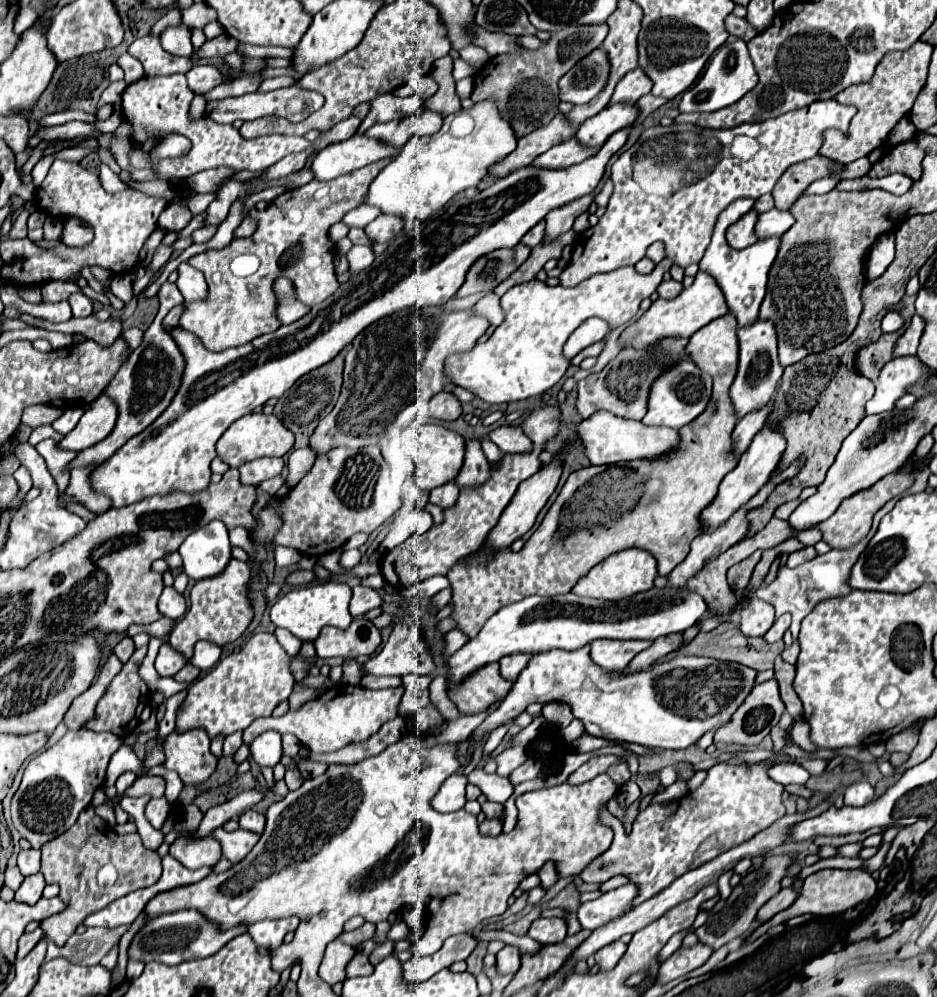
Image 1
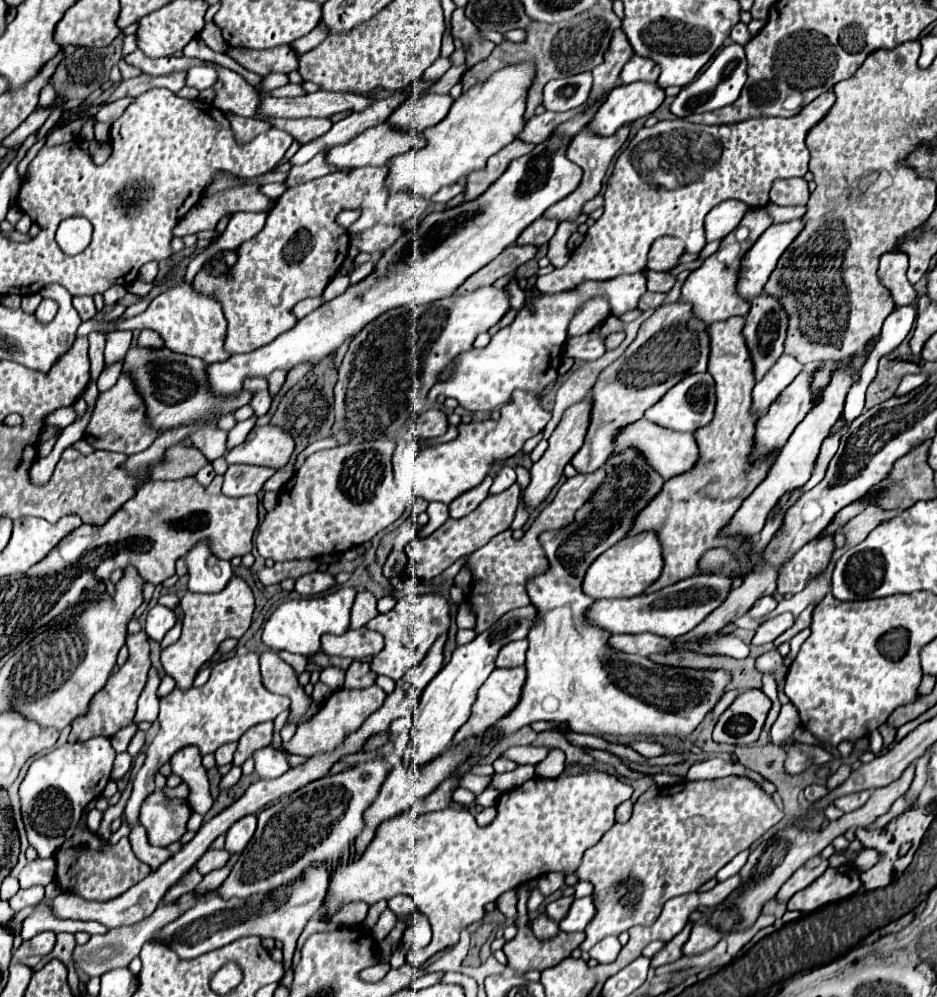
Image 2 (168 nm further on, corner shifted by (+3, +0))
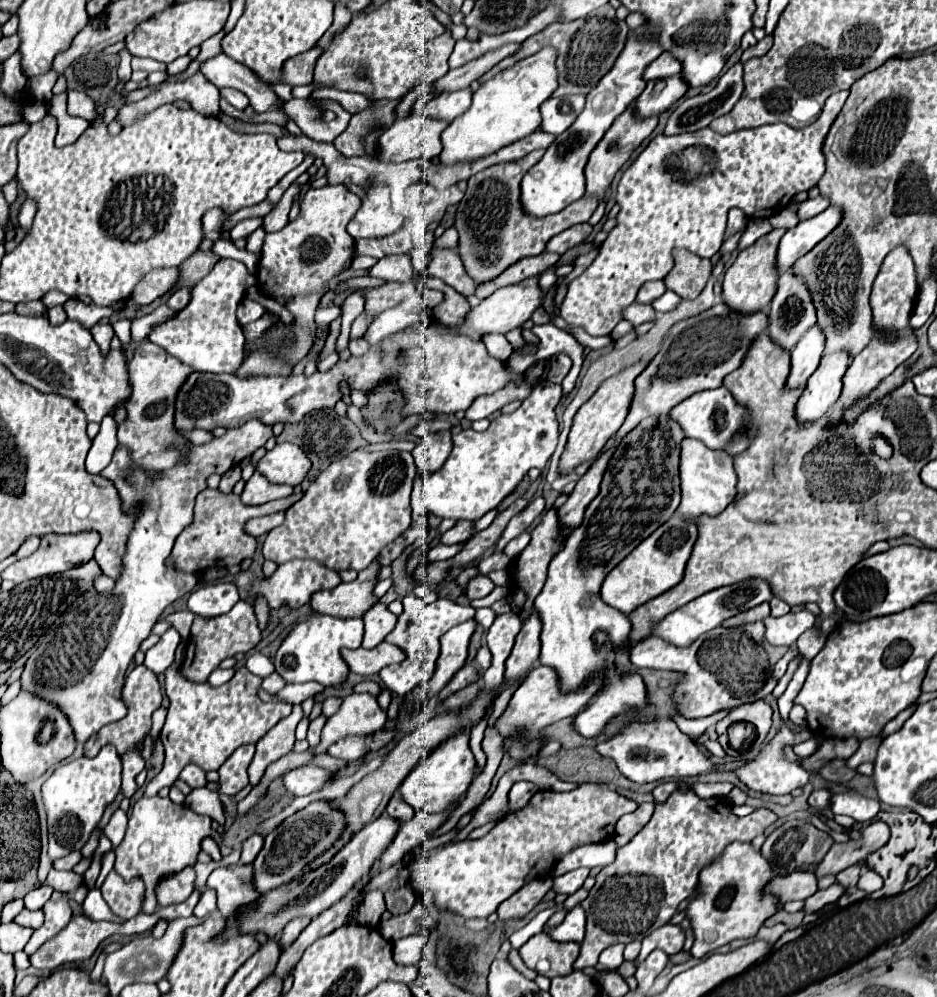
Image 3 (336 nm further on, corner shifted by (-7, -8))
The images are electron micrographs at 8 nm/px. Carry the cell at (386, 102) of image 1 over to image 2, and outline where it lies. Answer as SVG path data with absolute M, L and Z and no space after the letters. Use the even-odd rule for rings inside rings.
M320 90L298 98L262 98L260 114L274 118L330 118L342 110L364 110L368 104L372 100L364 96Z

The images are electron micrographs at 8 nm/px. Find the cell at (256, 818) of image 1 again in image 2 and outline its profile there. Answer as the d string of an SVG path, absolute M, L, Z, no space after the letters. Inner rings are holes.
M244 816L244 820L238 820L228 832L226 832L226 850L230 854L240 854L246 844L250 842L252 834L256 830L256 816Z

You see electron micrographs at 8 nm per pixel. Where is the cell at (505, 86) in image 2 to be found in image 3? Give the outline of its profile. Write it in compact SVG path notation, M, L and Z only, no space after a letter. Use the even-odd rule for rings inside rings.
M542 48L538 54L516 62L514 66L498 72L492 80L484 82L472 94L472 106L444 130L440 164L454 166L468 160L480 160L492 152L498 152L506 144L514 144L536 132L542 124L540 104L558 88L558 72L554 62L556 52L552 48Z

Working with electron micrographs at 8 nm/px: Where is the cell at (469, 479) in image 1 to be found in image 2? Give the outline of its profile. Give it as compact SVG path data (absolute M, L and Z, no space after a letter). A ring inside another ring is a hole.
M488 476L484 480L484 484L478 484L476 488L464 492L462 496L458 496L452 504L450 504L450 518L458 520L458 518L464 518L468 516L472 510L476 510L476 506L488 496L488 488L492 486L492 478Z

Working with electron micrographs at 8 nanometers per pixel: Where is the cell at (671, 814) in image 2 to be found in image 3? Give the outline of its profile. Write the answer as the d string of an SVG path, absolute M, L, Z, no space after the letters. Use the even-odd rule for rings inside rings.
M672 792L666 802L656 802L654 814L650 822L634 836L628 844L618 848L616 860L608 866L604 866L598 876L594 888L588 892L588 898L582 902L582 908L586 908L588 916L588 932L582 942L582 950L578 960L574 962L576 970L582 970L586 966L596 966L598 956L604 948L612 944L628 944L632 940L646 938L652 930L660 928L662 924L670 922L670 918L678 912L678 906L682 900L686 900L690 894L694 894L698 886L698 876L702 868L712 864L728 844L732 842L752 842L756 836L764 834L768 826L772 826L778 820L778 816L768 808L758 808L752 814L740 818L732 814L732 804L726 798L700 798L694 792Z

